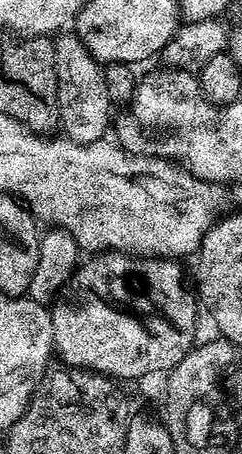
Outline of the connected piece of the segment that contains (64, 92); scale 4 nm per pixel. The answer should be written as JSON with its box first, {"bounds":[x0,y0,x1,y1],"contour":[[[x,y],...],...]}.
{"bounds":[54,32,113,144],"contour":[[[65,32],[54,41],[56,79],[58,80],[58,123],[64,137],[78,144],[88,144],[104,139],[110,129],[113,105],[108,98],[102,65],[92,58],[73,32]]]}

